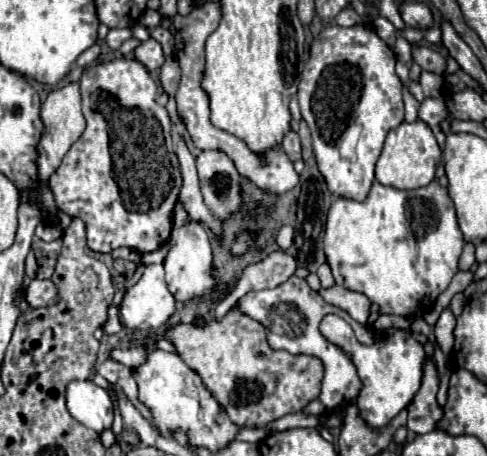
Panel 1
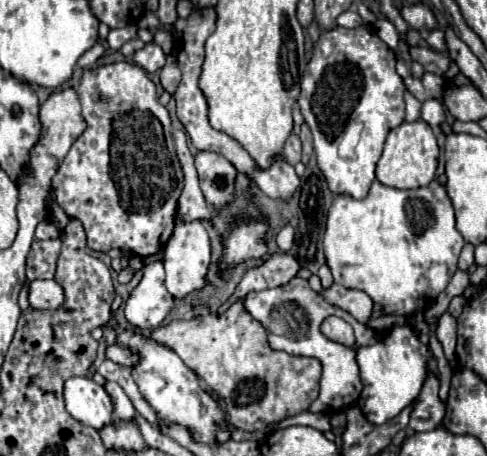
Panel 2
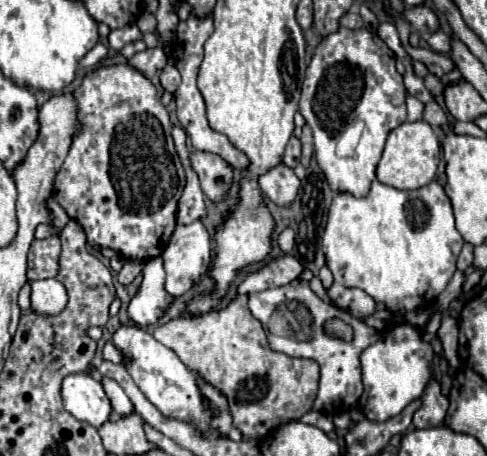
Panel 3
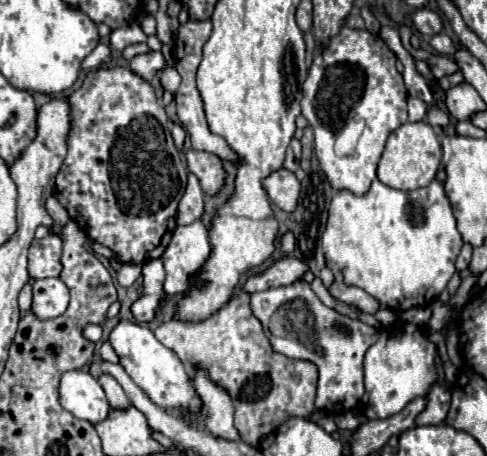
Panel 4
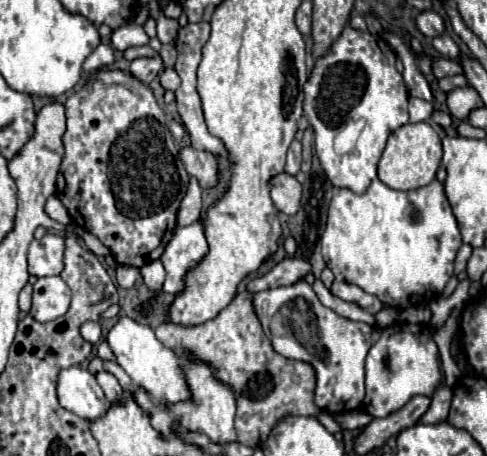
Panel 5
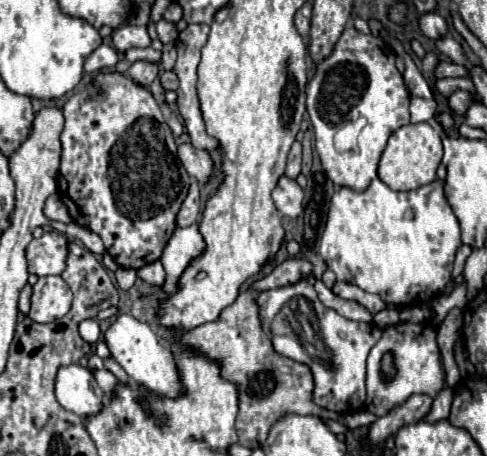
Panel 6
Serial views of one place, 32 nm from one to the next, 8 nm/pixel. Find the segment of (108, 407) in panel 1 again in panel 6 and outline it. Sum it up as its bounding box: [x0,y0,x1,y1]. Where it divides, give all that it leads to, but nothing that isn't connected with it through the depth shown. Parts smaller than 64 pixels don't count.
[56,364,104,418]

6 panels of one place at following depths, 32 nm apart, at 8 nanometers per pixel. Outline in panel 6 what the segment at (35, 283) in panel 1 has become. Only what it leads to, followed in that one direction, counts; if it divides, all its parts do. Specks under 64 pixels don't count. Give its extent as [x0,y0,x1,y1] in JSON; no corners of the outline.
[30,276,72,322]

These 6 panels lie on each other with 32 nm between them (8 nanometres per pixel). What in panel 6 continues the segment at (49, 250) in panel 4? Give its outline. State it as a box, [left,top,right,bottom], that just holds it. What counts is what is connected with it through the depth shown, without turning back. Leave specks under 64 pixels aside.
[26,232,68,276]

